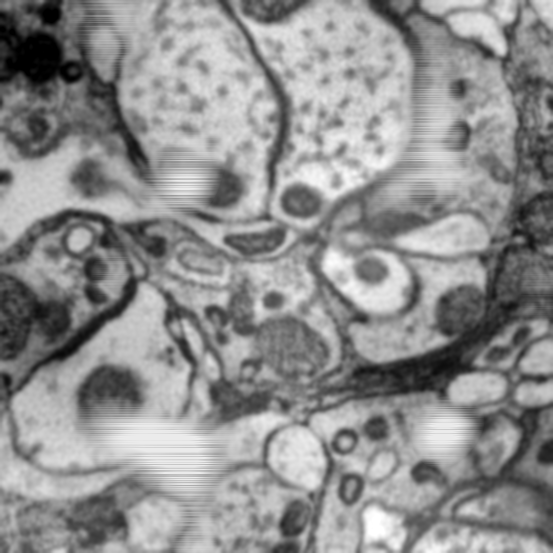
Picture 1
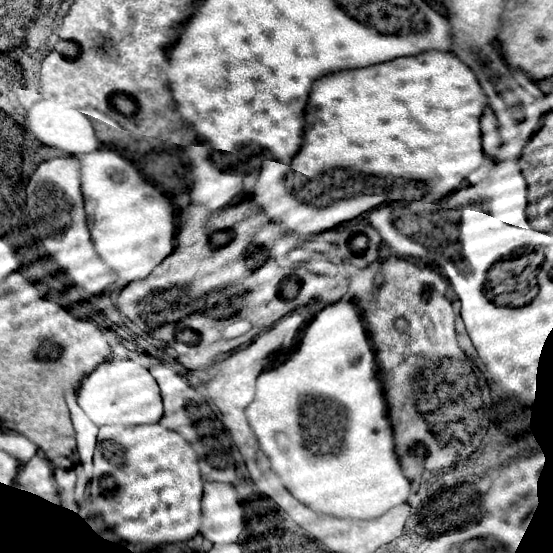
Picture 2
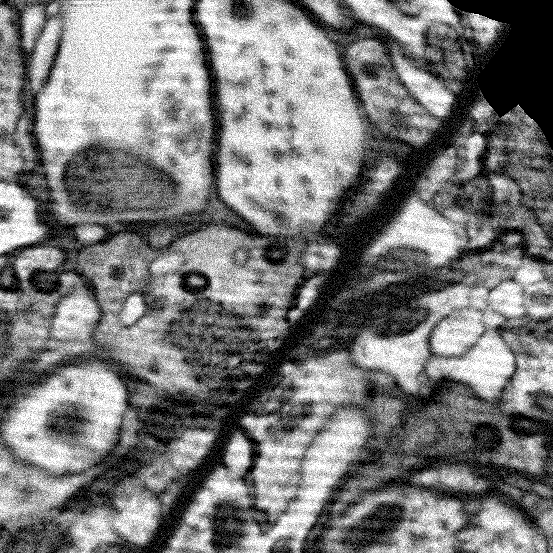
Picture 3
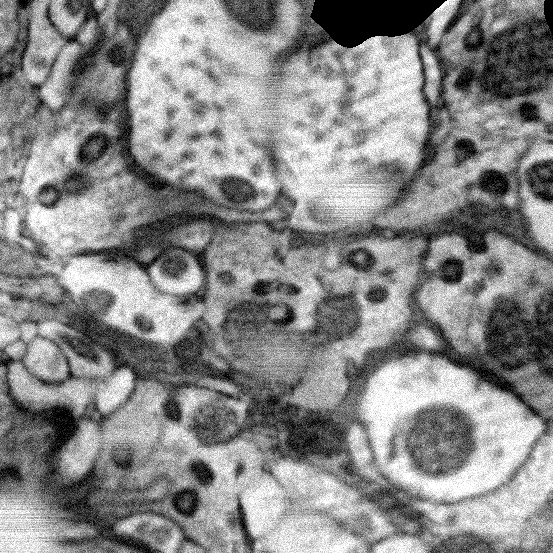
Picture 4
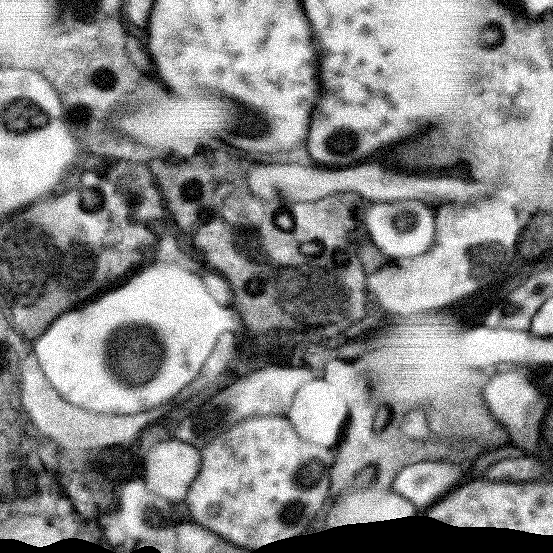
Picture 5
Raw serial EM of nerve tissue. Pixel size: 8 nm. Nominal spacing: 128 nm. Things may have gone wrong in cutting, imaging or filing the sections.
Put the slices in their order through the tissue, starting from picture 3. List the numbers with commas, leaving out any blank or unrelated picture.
3, 4, 5, 1, 2

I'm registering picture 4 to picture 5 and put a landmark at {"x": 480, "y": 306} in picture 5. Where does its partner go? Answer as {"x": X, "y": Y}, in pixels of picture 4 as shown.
{"x": 107, "y": 345}

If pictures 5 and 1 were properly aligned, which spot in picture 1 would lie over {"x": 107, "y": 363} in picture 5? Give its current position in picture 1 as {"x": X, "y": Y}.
{"x": 80, "y": 414}

